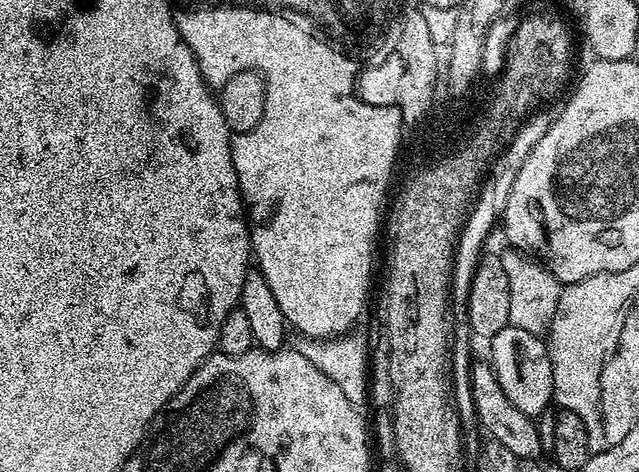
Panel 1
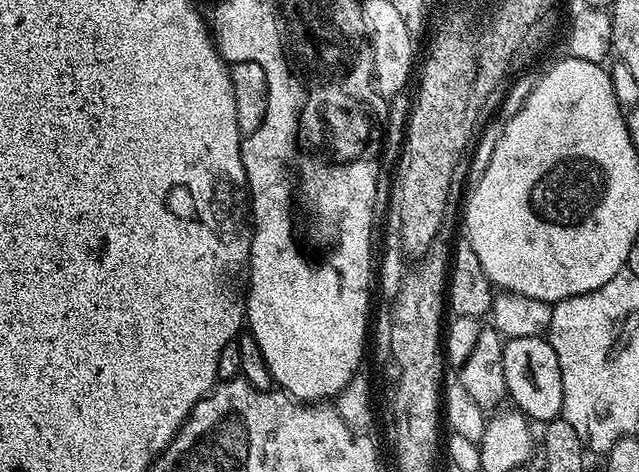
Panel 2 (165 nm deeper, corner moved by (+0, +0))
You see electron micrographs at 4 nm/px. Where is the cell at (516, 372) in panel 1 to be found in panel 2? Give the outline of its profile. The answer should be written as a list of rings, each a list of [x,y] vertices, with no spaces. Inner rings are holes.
[[[544,336],[514,338],[504,346],[504,373],[506,386],[513,404],[528,417],[529,421],[547,422],[563,413],[562,370],[558,366],[558,354]]]

